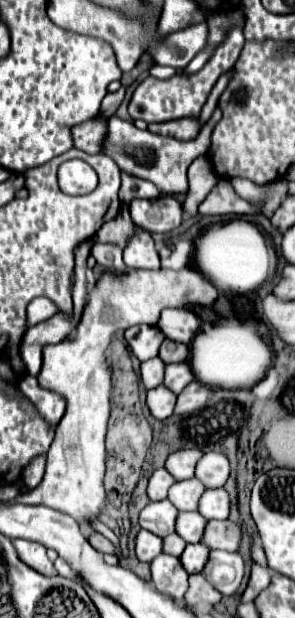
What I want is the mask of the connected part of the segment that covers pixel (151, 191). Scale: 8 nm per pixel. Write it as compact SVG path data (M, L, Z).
M123 174L119 198L125 206L129 206L131 200L135 200L135 198L157 198L157 196L159 196L159 190L151 182L145 182L141 178L133 178L129 174Z

